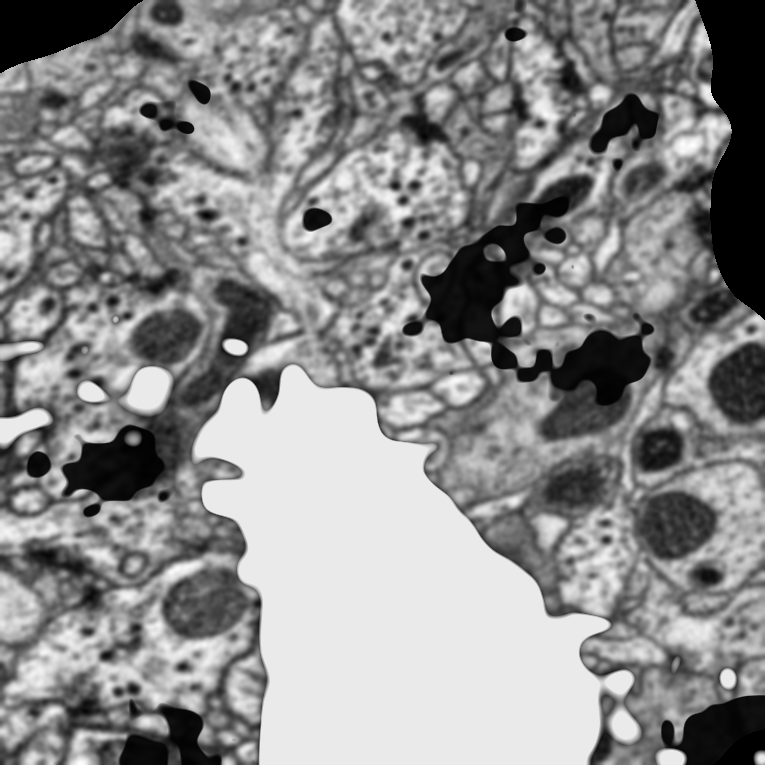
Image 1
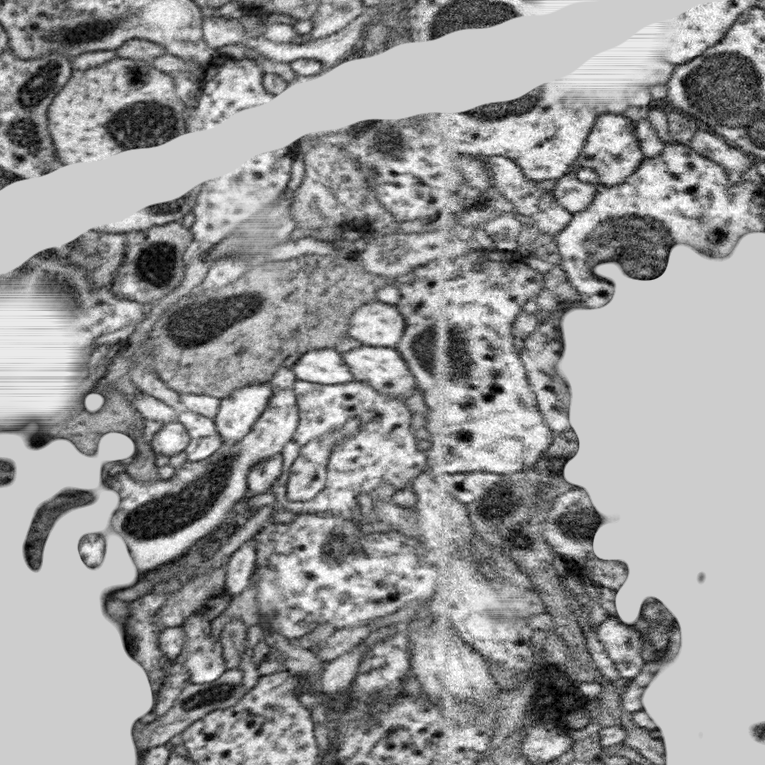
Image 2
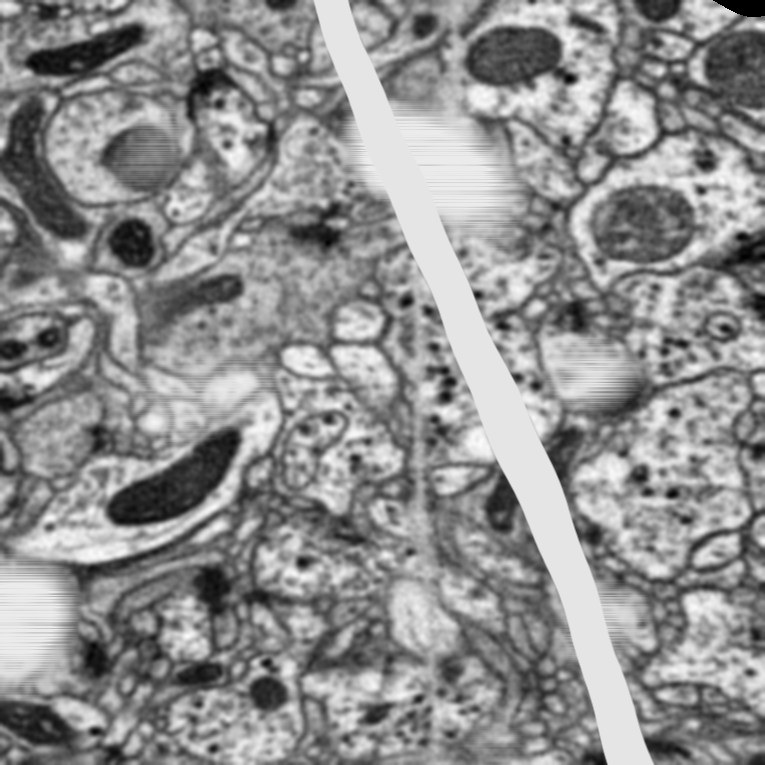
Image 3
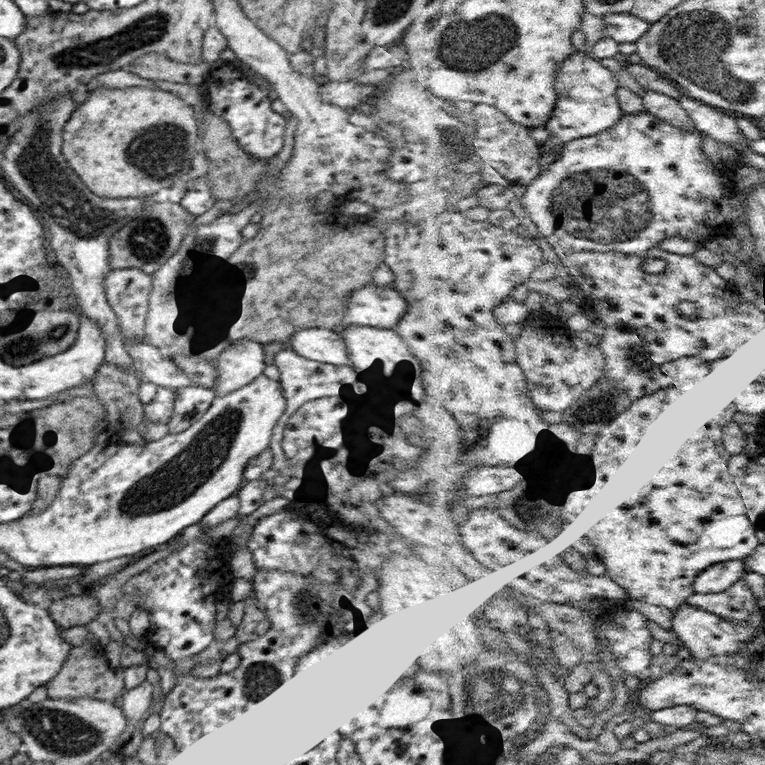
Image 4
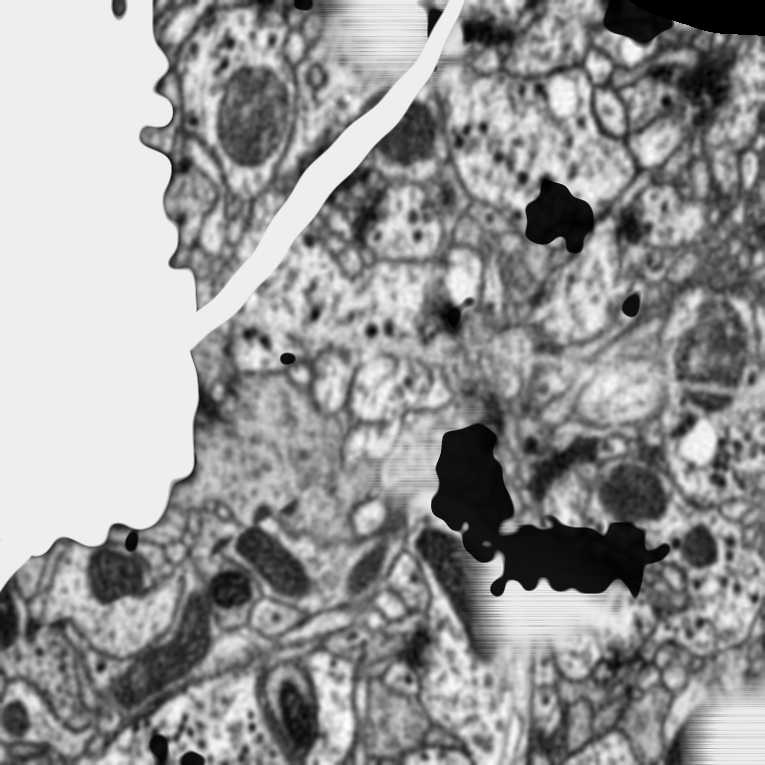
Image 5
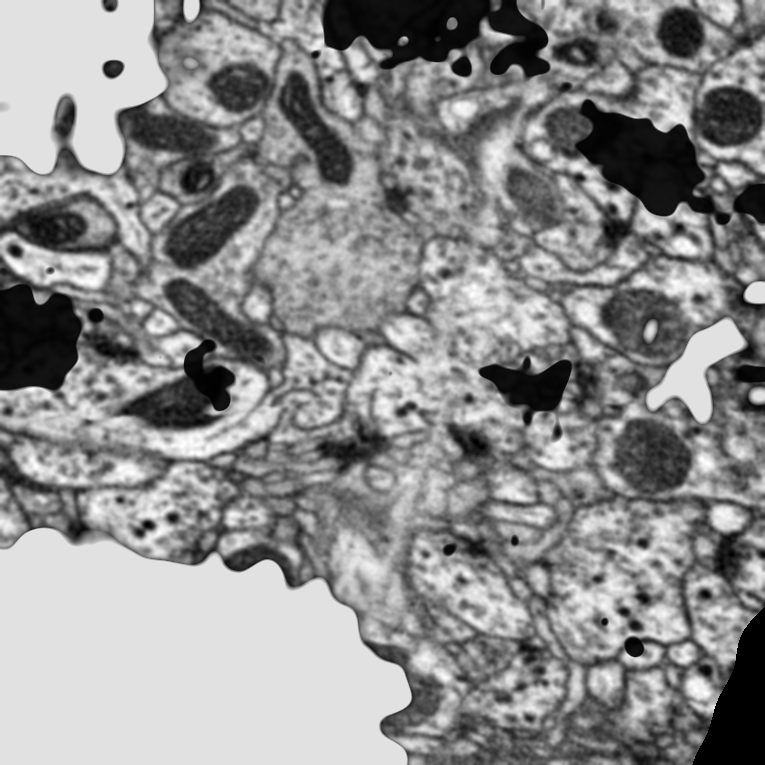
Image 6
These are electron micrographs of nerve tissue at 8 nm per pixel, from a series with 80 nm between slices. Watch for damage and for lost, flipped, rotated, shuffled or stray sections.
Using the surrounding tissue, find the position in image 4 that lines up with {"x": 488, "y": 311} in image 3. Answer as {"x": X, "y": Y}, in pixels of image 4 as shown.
{"x": 462, "y": 307}

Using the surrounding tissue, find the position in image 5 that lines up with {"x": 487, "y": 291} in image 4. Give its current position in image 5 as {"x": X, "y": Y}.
{"x": 323, "y": 273}

